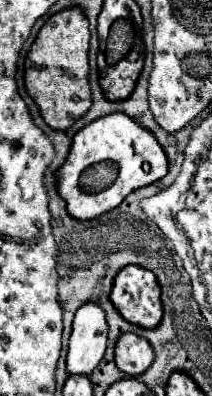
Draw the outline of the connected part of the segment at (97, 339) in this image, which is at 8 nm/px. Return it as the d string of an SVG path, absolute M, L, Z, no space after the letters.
M95 304L81 306L73 318L67 350L67 374L89 376L101 362L107 346L107 320Z

